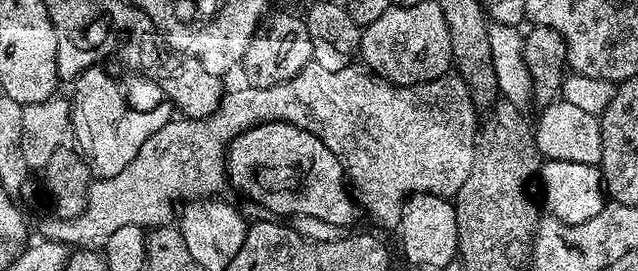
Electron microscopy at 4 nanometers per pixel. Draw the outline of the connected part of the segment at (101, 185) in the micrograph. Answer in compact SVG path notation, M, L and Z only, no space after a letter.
M313 62L307 64L298 74L294 74L294 78L290 78L281 84L266 86L265 88L243 87L238 89L237 92L229 91L224 99L220 101L220 107L211 116L205 116L203 120L173 118L168 121L166 126L162 126L162 130L154 130L154 134L150 134L150 138L146 138L146 142L142 142L142 150L138 150L138 154L134 154L134 162L130 162L130 166L126 166L126 170L121 170L120 173L107 178L96 178L91 181L88 201L86 202L84 212L80 216L74 217L72 220L61 220L57 218L44 220L40 224L39 235L45 240L56 240L60 244L67 244L69 246L92 246L95 245L95 240L97 242L107 240L110 234L114 234L114 230L118 230L118 226L138 226L145 230L151 230L171 225L174 220L172 200L180 200L179 202L202 200L223 193L220 191L223 190L224 184L226 188L226 153L232 139L238 134L245 132L247 128L254 127L256 124L269 124L275 120L281 120L287 124L298 126L302 130L306 130L319 138L339 158L340 164L344 168L345 177L350 181L351 187L354 189L363 211L365 208L368 211L369 218L374 223L381 224L384 228L395 229L399 225L402 206L405 200L413 196L416 192L429 192L435 196L452 198L455 197L458 190L462 190L462 182L466 182L466 178L470 178L470 166L474 166L474 154L476 153L476 133L478 131L478 116L476 120L476 115L478 115L478 109L476 103L470 98L470 90L466 86L466 82L462 82L460 77L455 74L440 76L437 80L432 80L428 84L401 86L399 84L392 84L388 80L383 80L378 73L372 71L371 68L360 62L353 62L350 66L346 66L342 70L334 70L333 72L330 70L322 70L322 66L318 66Z

